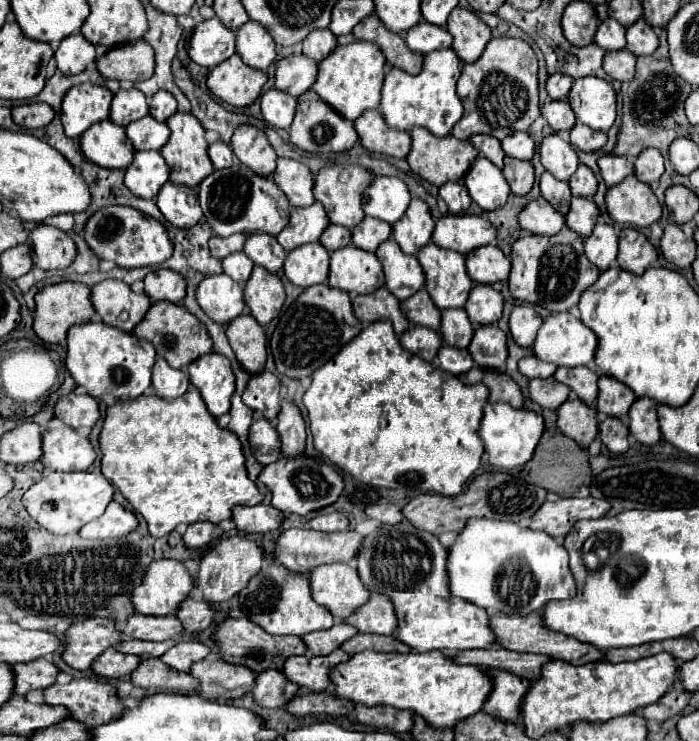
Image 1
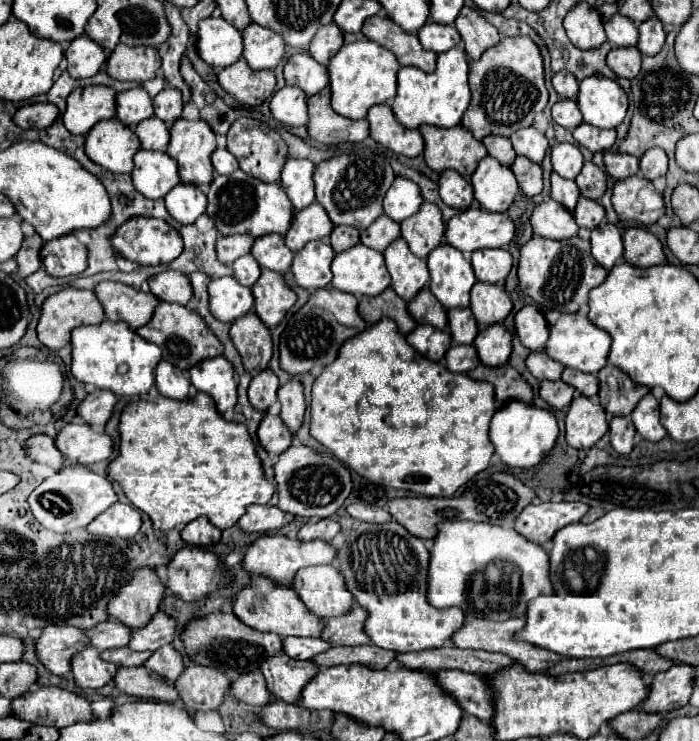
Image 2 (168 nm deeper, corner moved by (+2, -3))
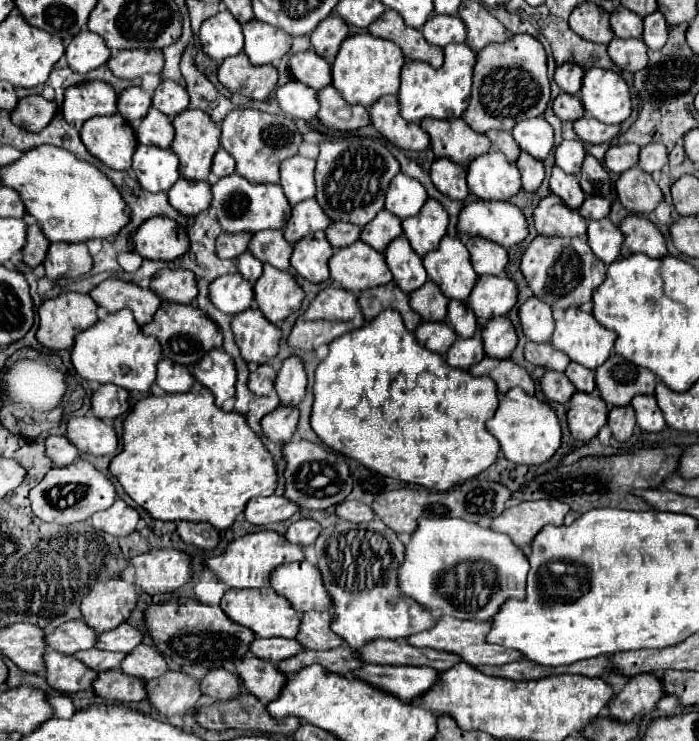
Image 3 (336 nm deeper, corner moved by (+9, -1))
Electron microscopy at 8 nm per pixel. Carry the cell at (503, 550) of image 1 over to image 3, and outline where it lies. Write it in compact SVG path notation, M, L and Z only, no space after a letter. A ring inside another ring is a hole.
M420 518L418 528L414 530L410 542L404 550L404 562L398 568L398 590L416 600L422 608L430 610L434 616L454 616L458 620L476 620L488 622L488 616L494 616L508 598L524 598L526 574L530 564L522 550L512 544L512 540L490 528L466 522L462 518L440 518L428 520Z

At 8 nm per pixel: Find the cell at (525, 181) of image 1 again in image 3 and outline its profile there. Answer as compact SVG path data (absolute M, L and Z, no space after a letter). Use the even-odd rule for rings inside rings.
M522 152L516 166L522 174L522 188L526 192L536 192L538 186L542 184L542 180L544 180L544 164L540 160L532 158L530 154Z

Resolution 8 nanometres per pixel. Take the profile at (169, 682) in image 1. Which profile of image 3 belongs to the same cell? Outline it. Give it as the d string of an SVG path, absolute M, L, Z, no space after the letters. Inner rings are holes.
M100 672L92 682L92 690L96 696L104 700L116 702L138 702L144 700L144 682L126 674L116 672Z

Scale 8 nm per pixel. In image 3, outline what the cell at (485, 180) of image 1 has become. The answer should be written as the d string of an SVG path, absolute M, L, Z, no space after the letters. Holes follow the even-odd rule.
M490 150L468 166L468 186L480 200L508 200L518 194L522 182L518 168L500 150Z

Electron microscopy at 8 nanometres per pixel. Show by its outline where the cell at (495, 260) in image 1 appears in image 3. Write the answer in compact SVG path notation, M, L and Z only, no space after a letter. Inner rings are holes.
M474 236L466 242L466 248L472 258L472 266L478 276L482 274L500 274L504 266L508 264L508 254L504 248L500 248L496 242L490 242L486 238Z

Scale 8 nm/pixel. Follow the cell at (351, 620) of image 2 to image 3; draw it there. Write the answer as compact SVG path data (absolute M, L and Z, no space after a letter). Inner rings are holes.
M306 612L300 620L300 632L296 640L308 650L330 650L344 644L344 640L332 630L328 630L328 622L332 622L332 612Z

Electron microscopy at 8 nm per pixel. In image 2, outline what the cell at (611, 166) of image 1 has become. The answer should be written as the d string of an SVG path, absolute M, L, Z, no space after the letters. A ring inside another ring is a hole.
M605 152L603 162L605 162L605 172L613 180L623 180L623 178L635 176L639 172L639 160L635 156L631 156L631 154Z

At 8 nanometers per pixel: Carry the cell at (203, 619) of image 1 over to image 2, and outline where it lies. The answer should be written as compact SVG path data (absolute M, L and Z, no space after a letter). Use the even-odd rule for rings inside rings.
M157 612L155 618L145 628L139 628L131 634L129 648L141 652L141 650L159 650L165 644L171 644L177 632L177 620L165 612Z

